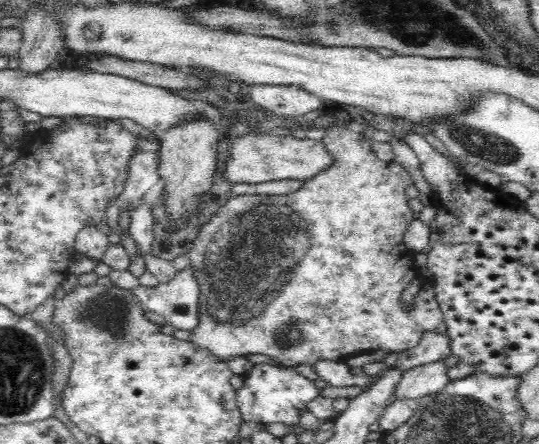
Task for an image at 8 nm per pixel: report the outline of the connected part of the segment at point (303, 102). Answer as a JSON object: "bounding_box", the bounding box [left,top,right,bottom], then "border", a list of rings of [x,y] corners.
{"bounding_box":[250,86,327,119],"border":[[[254,86],[250,93],[255,106],[284,117],[301,119],[312,110],[327,108],[318,97],[296,86]]]}

